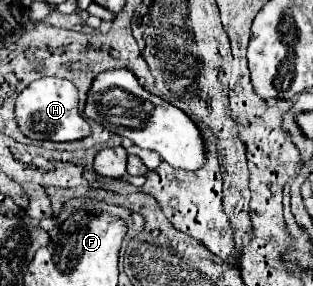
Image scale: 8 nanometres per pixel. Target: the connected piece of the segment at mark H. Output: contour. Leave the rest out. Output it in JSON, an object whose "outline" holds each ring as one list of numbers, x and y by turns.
{"outline":[[40,78,26,86,16,98,16,118,24,136,32,140,80,140,90,134,90,126,80,116,78,110,78,92,70,80,62,78]]}

